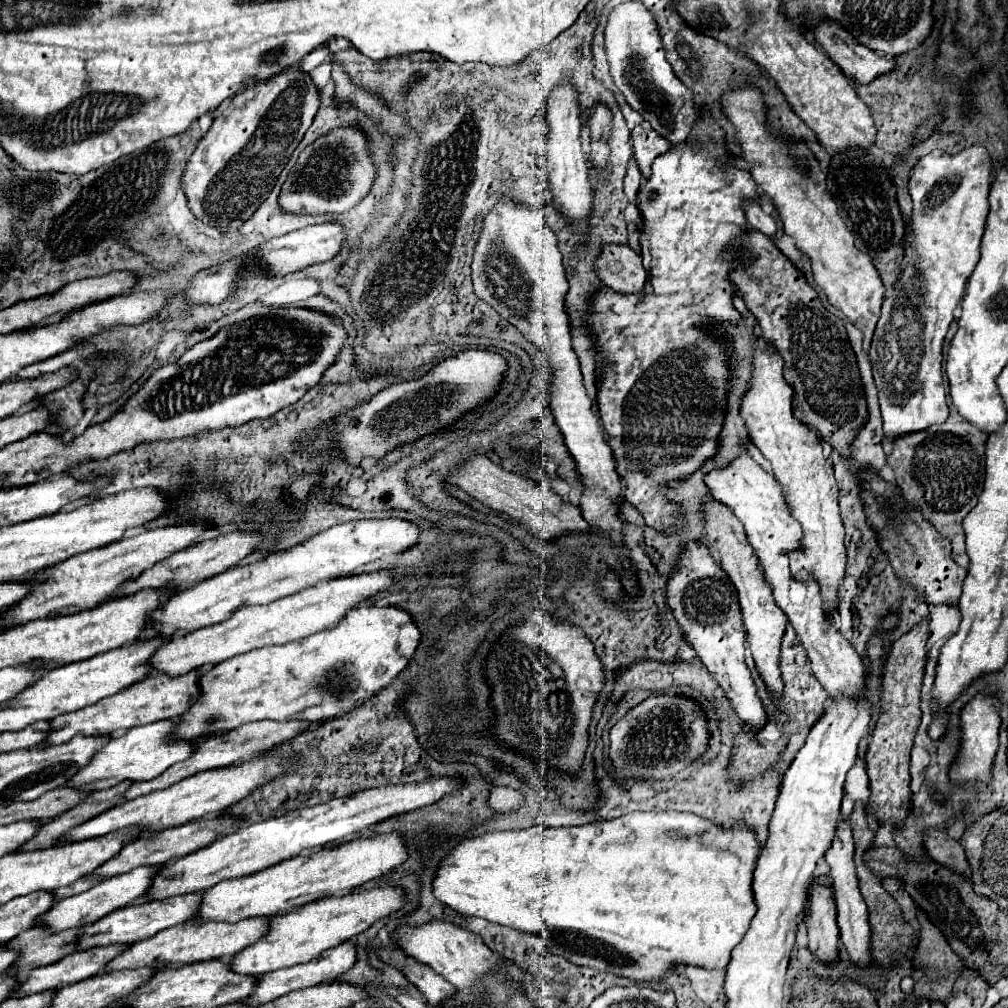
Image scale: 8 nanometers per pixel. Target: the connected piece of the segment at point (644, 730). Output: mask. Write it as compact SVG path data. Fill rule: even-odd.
M650 696L630 710L610 732L610 758L628 778L666 778L690 766L708 746L708 720L688 698Z

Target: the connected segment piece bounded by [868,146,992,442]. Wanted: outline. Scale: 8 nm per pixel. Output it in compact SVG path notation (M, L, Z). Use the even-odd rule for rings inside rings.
M970 146L956 154L932 150L920 160L910 178L910 196L914 202L912 218L906 224L906 240L902 242L904 260L900 264L900 276L896 284L886 290L882 316L878 320L870 360L874 370L874 382L880 392L880 410L884 418L884 432L894 442L900 436L926 430L934 424L946 422L950 408L946 402L946 390L942 380L942 344L948 326L954 320L954 308L958 306L972 268L978 262L980 240L988 216L988 190L992 178L992 160L984 146Z

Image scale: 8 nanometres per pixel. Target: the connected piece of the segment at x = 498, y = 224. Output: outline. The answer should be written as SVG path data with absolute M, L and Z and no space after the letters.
M508 196L500 198L496 206L484 216L480 238L474 246L472 280L474 294L488 302L504 320L518 328L524 338L536 344L544 354L552 374L550 408L584 482L578 504L582 518L592 528L604 532L614 546L624 546L620 520L620 482L612 464L612 452L604 442L604 430L592 412L592 400L588 398L582 384L578 358L572 350L568 316L564 312L568 280L564 276L556 234L548 226L544 214L536 208L528 208L522 202L514 202Z

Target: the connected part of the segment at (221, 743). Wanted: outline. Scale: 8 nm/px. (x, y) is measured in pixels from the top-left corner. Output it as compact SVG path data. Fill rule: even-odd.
M262 720L262 722L250 722L250 724L244 724L232 732L226 732L226 734L216 734L216 736L208 736L204 740L200 740L200 744L196 744L196 752L184 760L184 762L178 762L178 764L172 764L172 768L168 768L168 772L162 772L160 776L156 776L156 780L148 780L144 784L132 784L126 794L124 794L124 800L134 800L138 796L144 796L144 794L150 794L150 792L156 792L156 790L164 790L192 774L198 774L198 772L204 772L204 770L216 770L216 768L226 768L230 764L240 764L244 760L252 760L252 758L260 758L264 752L268 752L270 748L274 748L276 744L284 742L284 740L290 740L294 738L298 732L302 732L304 728L308 728L312 724L304 724L300 720L290 720L290 722L272 722L272 720Z

